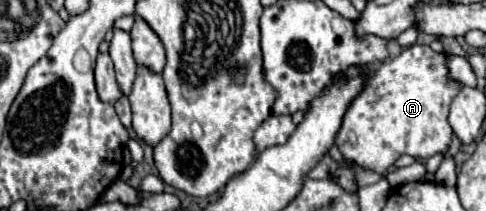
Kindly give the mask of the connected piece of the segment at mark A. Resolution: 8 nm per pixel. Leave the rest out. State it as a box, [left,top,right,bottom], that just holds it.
[336,46,462,174]

